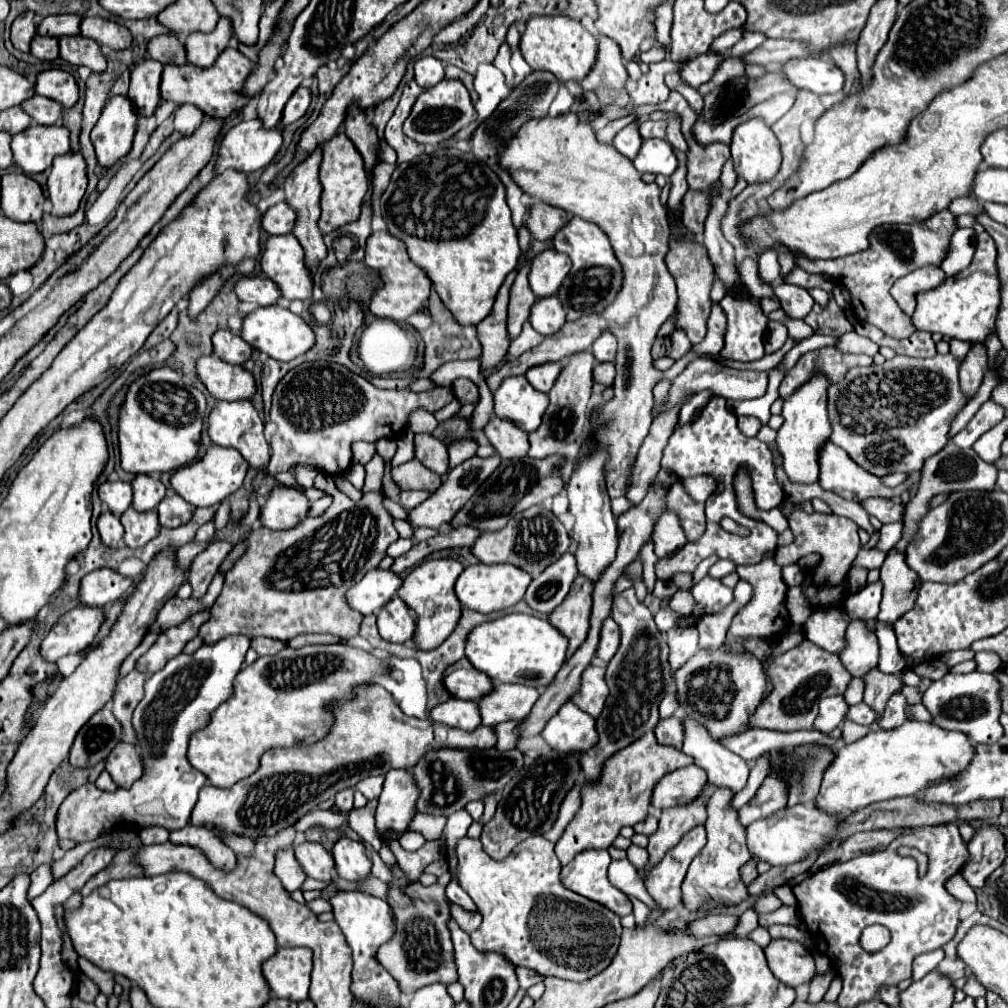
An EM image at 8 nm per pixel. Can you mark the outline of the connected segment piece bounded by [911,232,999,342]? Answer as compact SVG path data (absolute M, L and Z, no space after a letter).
M987 232L977 236L977 248L971 264L961 270L955 278L945 278L939 286L917 294L917 308L911 322L917 330L941 332L959 340L979 340L985 342L987 334L995 328L995 316L999 308L999 278L995 268L997 248Z

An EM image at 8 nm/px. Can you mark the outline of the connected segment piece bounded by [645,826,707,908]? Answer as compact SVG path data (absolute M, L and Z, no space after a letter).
M695 826L649 872L645 888L655 898L657 904L661 904L663 908L681 906L681 882L685 878L691 860L699 854L705 842L707 842L705 826Z

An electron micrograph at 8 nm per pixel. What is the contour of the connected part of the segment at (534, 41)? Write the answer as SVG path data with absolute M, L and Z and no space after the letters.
M533 16L525 24L525 32L521 34L519 50L523 58L533 70L549 70L561 82L567 80L583 80L595 64L597 56L597 40L591 32L587 32L579 20L563 18L563 16Z

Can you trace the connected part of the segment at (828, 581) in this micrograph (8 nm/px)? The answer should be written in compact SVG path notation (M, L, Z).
M795 504L793 512L789 514L789 526L795 526L795 540L799 542L817 542L817 554L821 556L819 564L813 570L804 573L801 590L807 596L807 602L811 608L829 608L841 602L845 596L845 580L847 572L851 568L851 562L855 560L861 544L857 536L857 524L845 516L835 514L807 514L801 510L801 504Z

